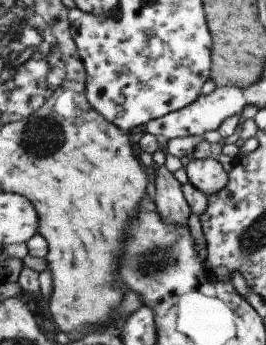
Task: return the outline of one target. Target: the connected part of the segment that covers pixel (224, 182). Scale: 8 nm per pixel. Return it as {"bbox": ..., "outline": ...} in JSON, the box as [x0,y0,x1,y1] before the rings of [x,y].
{"bbox":[185,158,231,194],"outline":[[[191,158],[185,163],[190,182],[208,194],[222,193],[231,181],[230,172],[226,172],[224,164],[214,158]]]}

